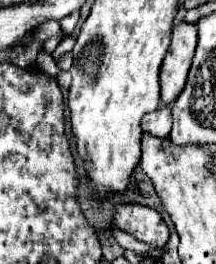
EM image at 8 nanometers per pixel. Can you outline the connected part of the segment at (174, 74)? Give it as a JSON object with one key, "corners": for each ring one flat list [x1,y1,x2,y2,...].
{"corners":[[180,23,172,29,172,43,160,69,160,99,170,105,186,85,188,69,194,57,198,33,190,23]]}

